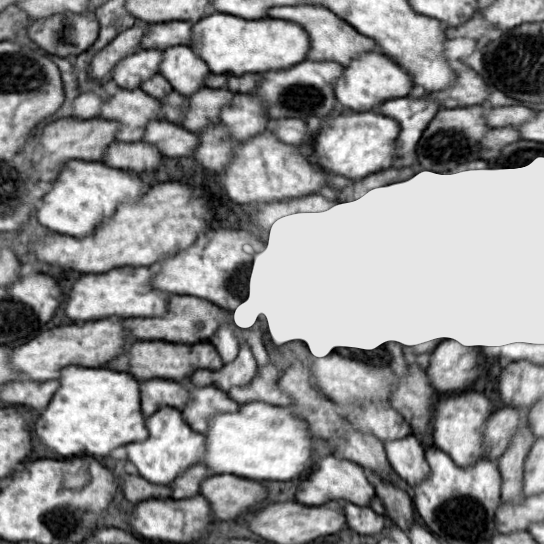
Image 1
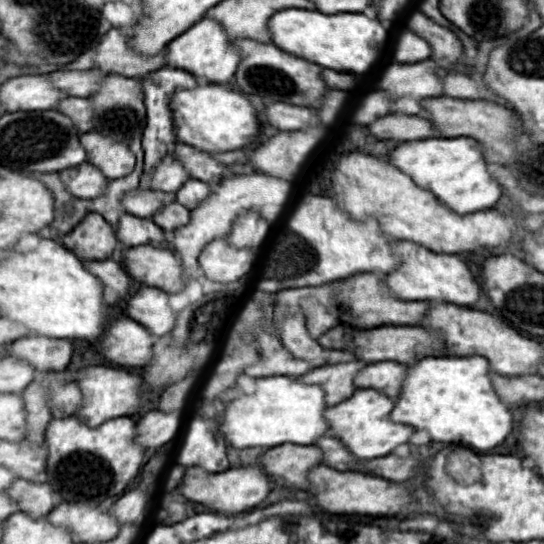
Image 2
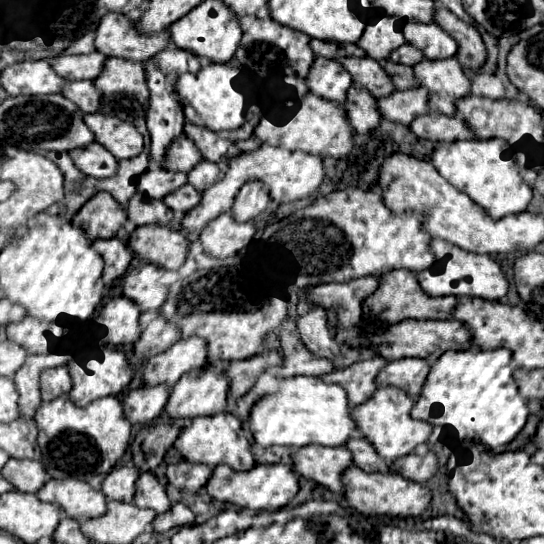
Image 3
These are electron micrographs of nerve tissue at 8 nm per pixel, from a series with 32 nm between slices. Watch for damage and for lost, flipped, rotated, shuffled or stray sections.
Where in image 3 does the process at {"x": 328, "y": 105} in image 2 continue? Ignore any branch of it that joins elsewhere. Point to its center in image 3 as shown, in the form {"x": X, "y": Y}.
{"x": 327, "y": 79}

